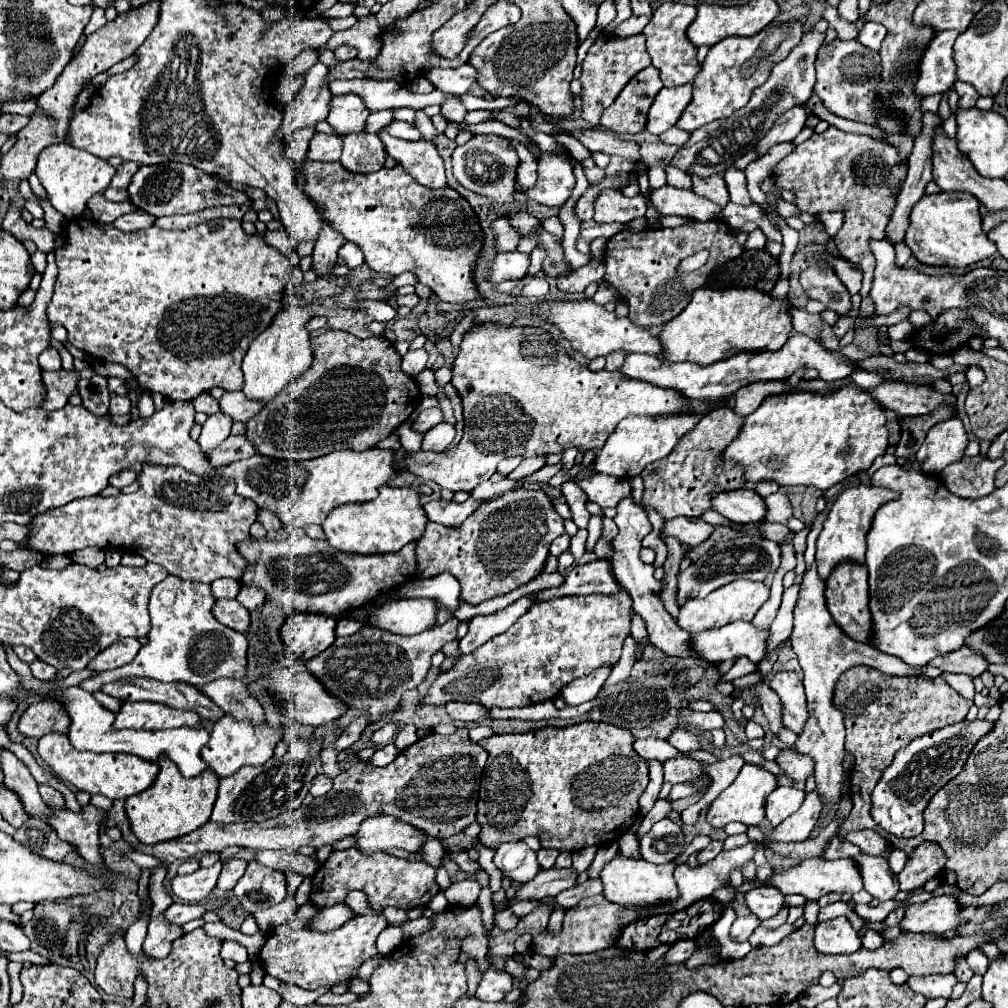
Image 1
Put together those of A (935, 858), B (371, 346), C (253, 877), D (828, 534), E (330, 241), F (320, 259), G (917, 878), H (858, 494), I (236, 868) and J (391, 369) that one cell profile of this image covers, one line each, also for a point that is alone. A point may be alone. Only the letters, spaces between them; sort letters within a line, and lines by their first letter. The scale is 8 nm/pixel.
A G
B J
C
D H
E F
I

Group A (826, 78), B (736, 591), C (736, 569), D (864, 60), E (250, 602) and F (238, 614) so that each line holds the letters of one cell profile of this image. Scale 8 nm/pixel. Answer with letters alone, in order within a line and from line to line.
A D
B
C
E
F

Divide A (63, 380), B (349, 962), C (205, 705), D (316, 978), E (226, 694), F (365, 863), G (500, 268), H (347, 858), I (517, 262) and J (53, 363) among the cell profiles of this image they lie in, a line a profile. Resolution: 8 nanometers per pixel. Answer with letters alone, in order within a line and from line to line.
A
B D
C
E
F H
G I
J

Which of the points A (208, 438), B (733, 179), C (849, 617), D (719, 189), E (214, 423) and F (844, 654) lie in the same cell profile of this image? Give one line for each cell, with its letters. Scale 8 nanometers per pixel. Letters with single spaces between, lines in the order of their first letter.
A E
B
C
D
F

